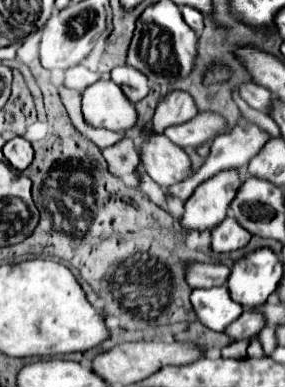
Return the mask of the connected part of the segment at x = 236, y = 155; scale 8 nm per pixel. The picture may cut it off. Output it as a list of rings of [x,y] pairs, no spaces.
[[[241,119],[237,125],[235,125],[235,131],[229,131],[227,135],[219,135],[219,139],[215,139],[211,143],[211,151],[209,151],[209,157],[205,159],[205,163],[189,177],[189,179],[183,179],[181,183],[169,187],[169,195],[173,197],[181,197],[181,199],[189,199],[191,193],[207,179],[211,179],[213,175],[221,173],[221,171],[227,171],[227,169],[241,169],[245,167],[261,149],[263,145],[269,141],[269,135],[265,131],[261,131],[259,127],[255,127],[253,123],[249,123],[247,119]]]

